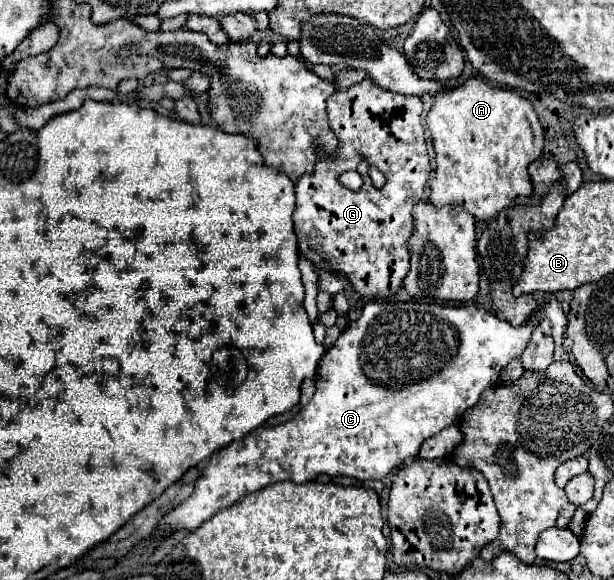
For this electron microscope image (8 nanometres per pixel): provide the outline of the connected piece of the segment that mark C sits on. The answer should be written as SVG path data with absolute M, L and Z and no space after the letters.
M415 300L389 304L369 302L363 308L359 320L349 322L333 348L321 358L315 376L317 390L311 402L289 422L273 428L261 426L247 434L245 440L235 440L227 448L215 452L203 466L195 492L175 510L171 510L159 522L159 528L171 528L171 532L181 528L195 530L215 512L229 508L239 498L259 492L275 482L291 480L301 484L315 480L317 474L327 474L331 478L349 476L355 480L385 478L391 470L401 466L405 458L415 456L427 438L439 434L445 426L455 424L487 388L497 386L501 370L511 360L521 358L537 322L541 320L543 306L545 304L539 304L525 324L511 326L509 322L473 304L453 308Z

